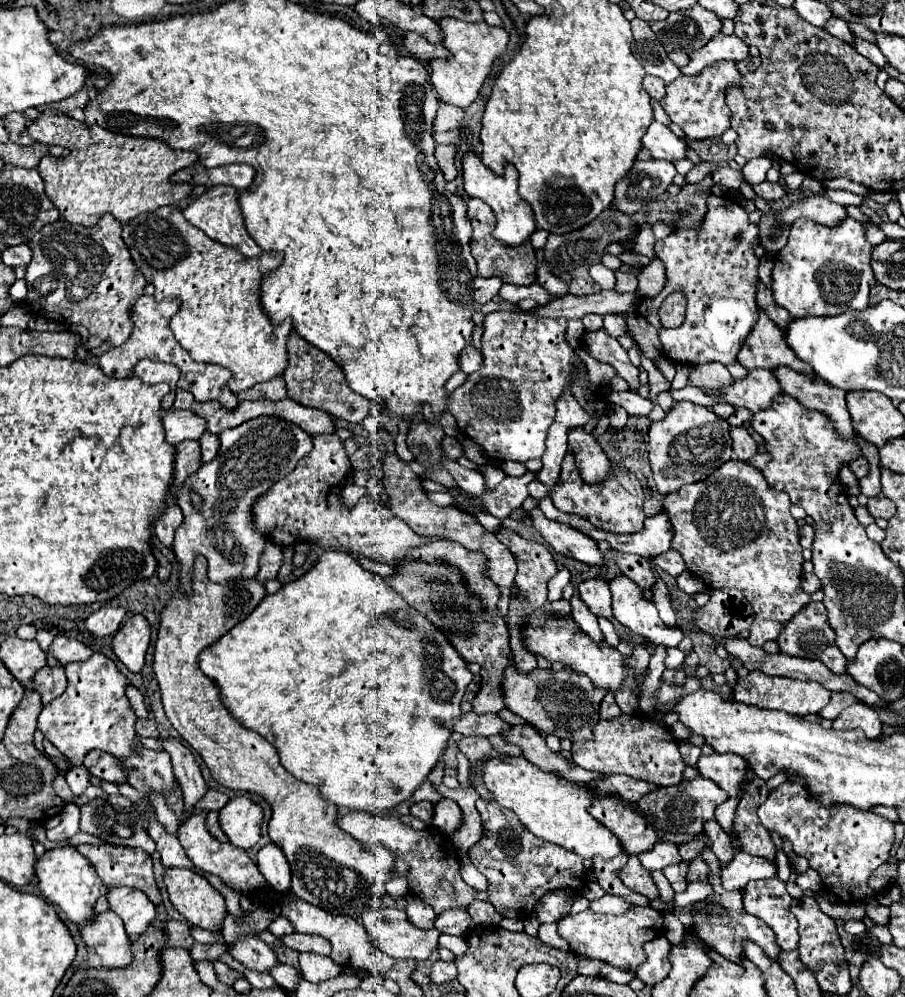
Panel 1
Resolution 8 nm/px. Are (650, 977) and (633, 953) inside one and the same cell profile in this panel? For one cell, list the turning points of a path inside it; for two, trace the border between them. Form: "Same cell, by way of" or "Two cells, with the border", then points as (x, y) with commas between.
Two cells, with the border (635, 972), (647, 960), (644, 950), (645, 945), (649, 941), (664, 935)

